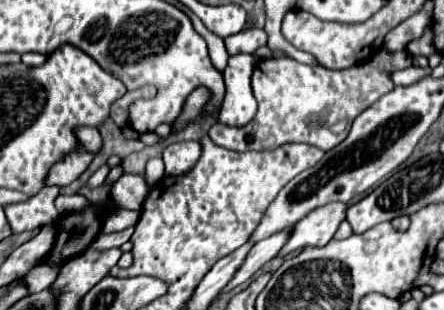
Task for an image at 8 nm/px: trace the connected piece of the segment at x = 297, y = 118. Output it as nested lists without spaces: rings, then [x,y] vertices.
[[[384,48],[346,70],[306,66],[292,58],[260,60],[252,74],[252,92],[258,100],[256,118],[242,128],[216,122],[210,128],[210,140],[226,150],[272,150],[286,142],[304,142],[328,152],[348,136],[352,120],[366,110],[368,104],[374,104],[394,88],[388,72],[408,66],[412,66],[410,54],[388,52]]]

